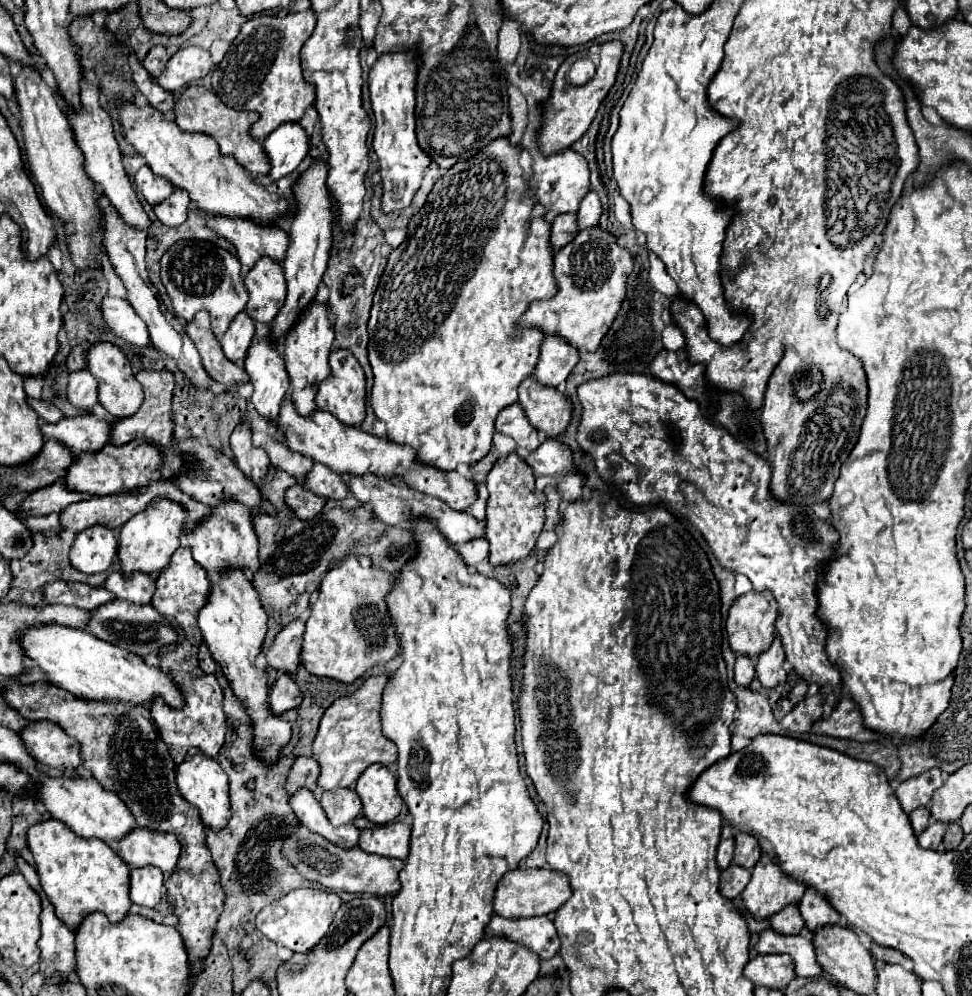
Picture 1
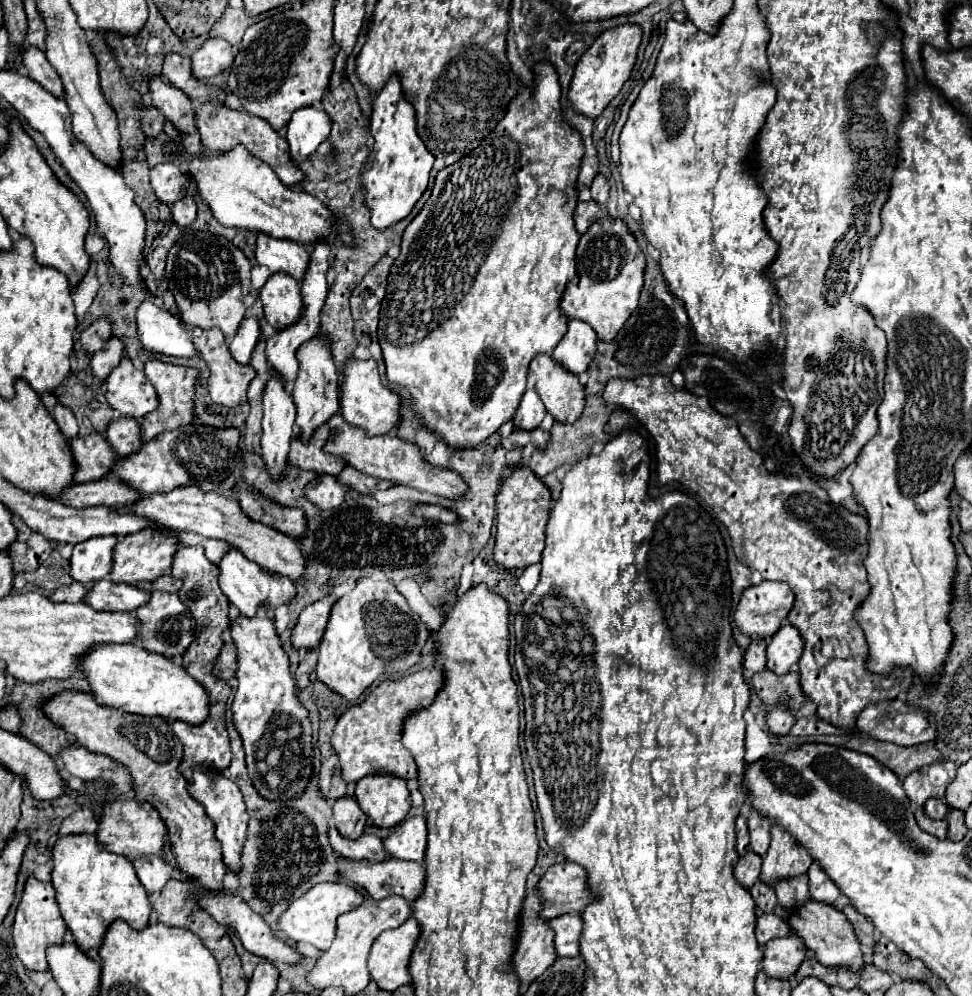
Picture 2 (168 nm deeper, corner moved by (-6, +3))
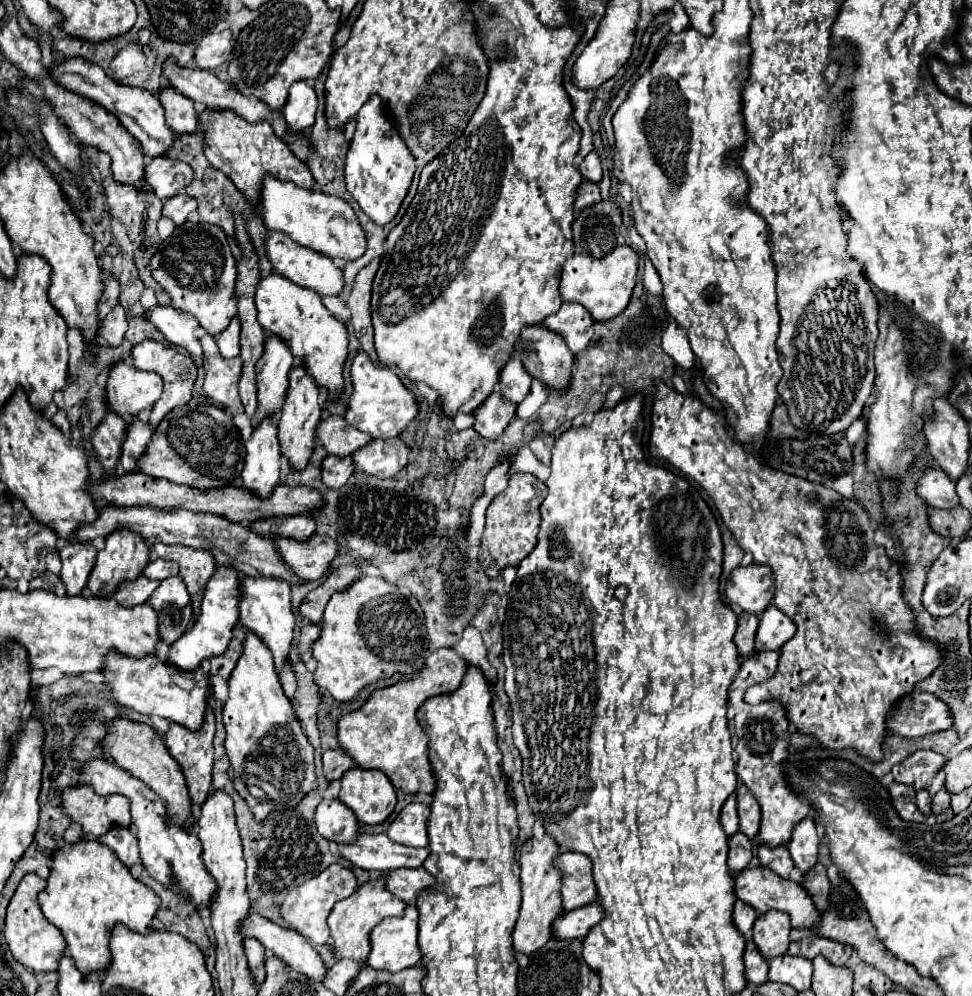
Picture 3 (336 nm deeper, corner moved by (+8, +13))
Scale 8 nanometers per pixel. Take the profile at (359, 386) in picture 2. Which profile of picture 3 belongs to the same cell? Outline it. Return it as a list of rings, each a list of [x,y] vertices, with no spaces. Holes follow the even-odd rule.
[[[358,352],[352,366],[350,366],[350,376],[352,376],[352,396],[348,400],[348,408],[346,408],[346,422],[366,434],[370,434],[372,438],[394,438],[398,436],[408,422],[416,416],[418,412],[418,404],[414,400],[414,396],[410,394],[410,390],[400,382],[400,378],[396,376],[394,370],[390,368],[378,368],[370,362],[366,352]]]

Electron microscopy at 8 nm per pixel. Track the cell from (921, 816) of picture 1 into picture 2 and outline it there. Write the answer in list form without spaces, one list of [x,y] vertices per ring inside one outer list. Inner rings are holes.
[[[930,798],[926,804],[924,804],[924,810],[926,810],[926,814],[930,816],[930,818],[934,818],[934,820],[944,820],[946,818],[946,812],[948,812],[948,808],[942,804],[942,800],[938,800],[938,798]]]

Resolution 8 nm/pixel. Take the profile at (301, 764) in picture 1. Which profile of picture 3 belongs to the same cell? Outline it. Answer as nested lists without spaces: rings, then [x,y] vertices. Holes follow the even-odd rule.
[[[328,750],[322,754],[322,768],[324,768],[324,776],[326,780],[340,780],[342,774],[352,768],[354,762],[350,760],[350,756],[346,756],[346,752],[338,750]]]

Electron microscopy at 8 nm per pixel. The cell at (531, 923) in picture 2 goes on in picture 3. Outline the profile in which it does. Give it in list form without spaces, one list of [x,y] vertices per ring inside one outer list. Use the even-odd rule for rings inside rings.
[[[546,834],[542,840],[532,838],[520,850],[518,864],[520,866],[521,906],[518,922],[512,932],[514,952],[532,954],[542,948],[550,940],[550,922],[554,914],[562,912],[560,906],[560,870],[552,866],[552,860],[560,854],[558,844]]]

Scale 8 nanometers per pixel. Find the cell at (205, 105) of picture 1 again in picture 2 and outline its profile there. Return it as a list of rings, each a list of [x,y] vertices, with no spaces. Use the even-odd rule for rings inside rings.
[[[204,104],[204,108],[196,112],[196,118],[198,118],[196,124],[202,136],[202,144],[212,154],[224,154],[224,152],[230,152],[234,146],[242,144],[254,158],[260,158],[262,162],[266,162],[286,186],[298,186],[298,182],[304,180],[304,172],[300,174],[300,168],[294,166],[292,158],[288,156],[288,142],[268,122],[256,116],[250,116],[246,112],[230,110],[226,106],[212,106],[212,104]]]

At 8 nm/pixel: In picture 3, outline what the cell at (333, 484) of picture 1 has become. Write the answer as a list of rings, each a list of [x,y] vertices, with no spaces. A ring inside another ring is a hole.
[[[400,438],[372,440],[352,454],[354,468],[376,478],[392,478],[408,464],[408,446]]]

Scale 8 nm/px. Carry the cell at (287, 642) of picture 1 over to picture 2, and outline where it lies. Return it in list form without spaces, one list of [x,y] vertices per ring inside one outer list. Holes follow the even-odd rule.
[[[324,596],[320,600],[308,604],[302,610],[296,628],[292,630],[292,644],[298,650],[300,648],[302,650],[316,650],[318,648],[334,602],[336,602],[334,596]]]

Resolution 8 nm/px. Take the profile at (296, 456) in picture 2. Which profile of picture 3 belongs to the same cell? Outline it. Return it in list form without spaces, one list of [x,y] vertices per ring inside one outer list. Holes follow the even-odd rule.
[[[328,416],[318,422],[316,440],[320,440],[328,454],[344,458],[350,456],[352,450],[362,448],[372,438],[370,434],[362,434],[360,430],[350,428],[350,424],[342,416]]]

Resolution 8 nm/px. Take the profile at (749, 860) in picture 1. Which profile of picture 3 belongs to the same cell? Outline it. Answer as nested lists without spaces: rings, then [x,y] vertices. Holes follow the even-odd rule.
[[[744,786],[738,788],[736,800],[738,800],[740,832],[744,832],[750,840],[754,840],[758,834],[758,828],[760,828],[760,806],[754,800],[754,796],[750,794],[750,790],[746,790]]]

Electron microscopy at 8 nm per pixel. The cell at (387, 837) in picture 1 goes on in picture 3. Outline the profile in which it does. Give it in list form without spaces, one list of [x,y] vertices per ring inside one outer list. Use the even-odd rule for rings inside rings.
[[[410,802],[402,812],[396,816],[396,820],[388,828],[388,838],[392,842],[400,842],[404,846],[422,848],[426,846],[426,818],[430,814],[428,804],[416,804]]]

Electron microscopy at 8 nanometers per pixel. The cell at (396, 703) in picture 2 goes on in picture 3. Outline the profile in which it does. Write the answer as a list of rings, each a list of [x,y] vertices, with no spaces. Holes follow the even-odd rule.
[[[440,648],[430,654],[422,672],[416,678],[400,680],[392,686],[374,690],[368,700],[354,712],[342,714],[338,718],[336,740],[342,750],[354,760],[358,768],[374,768],[388,774],[390,782],[404,790],[406,794],[432,794],[436,780],[428,764],[426,754],[426,734],[418,726],[416,710],[418,706],[436,694],[452,692],[460,684],[466,672],[466,660],[462,660],[454,650]]]

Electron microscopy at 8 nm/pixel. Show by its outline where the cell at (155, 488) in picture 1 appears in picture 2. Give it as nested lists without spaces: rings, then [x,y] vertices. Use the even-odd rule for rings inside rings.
[[[184,486],[184,488],[176,488],[172,492],[166,494],[152,494],[152,496],[144,496],[140,502],[136,502],[134,506],[126,506],[126,508],[116,508],[118,512],[134,512],[138,516],[146,516],[150,520],[156,520],[172,530],[180,530],[180,532],[196,532],[202,534],[206,538],[218,538],[218,540],[228,540],[232,546],[236,546],[248,560],[256,562],[258,566],[270,570],[270,572],[278,572],[288,576],[292,582],[298,582],[304,578],[306,572],[306,562],[308,556],[302,554],[300,550],[300,542],[292,540],[290,536],[276,532],[270,526],[264,526],[260,522],[250,520],[244,510],[240,508],[238,502],[228,500],[216,492],[202,492],[196,486]]]

